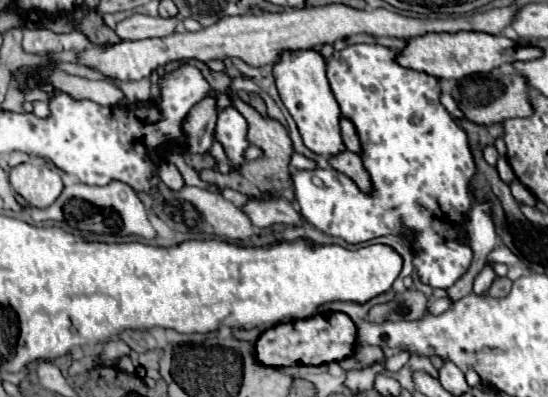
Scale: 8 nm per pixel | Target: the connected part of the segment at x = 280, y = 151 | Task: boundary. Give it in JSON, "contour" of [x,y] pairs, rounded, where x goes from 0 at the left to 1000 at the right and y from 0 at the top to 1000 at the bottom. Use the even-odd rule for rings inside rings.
{"contour":[[[376,186],[376,191],[394,191],[394,232],[416,237],[423,267],[449,297],[453,307],[453,358],[471,368],[478,378],[478,398],[460,403],[460,408],[445,408],[438,418],[423,418],[423,428],[416,438],[394,438],[394,463],[398,469],[420,469],[449,494],[482,494],[485,484],[500,484],[507,494],[518,494],[526,504],[533,504],[536,484],[533,484],[533,463],[529,463],[529,428],[526,428],[526,408],[529,408],[529,388],[533,388],[533,353],[522,332],[522,322],[500,302],[500,297],[485,297],[478,287],[471,287],[460,267],[453,267],[449,257],[442,257],[427,227],[420,222],[420,196],[416,186]]]}

